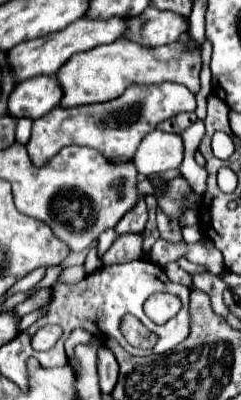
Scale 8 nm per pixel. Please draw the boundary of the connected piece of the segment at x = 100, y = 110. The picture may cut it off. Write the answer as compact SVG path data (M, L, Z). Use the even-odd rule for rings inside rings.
M169 81L159 85L133 83L117 99L93 105L79 105L71 109L55 107L49 115L33 121L27 153L35 167L43 167L65 145L89 143L89 147L101 151L101 155L109 163L127 163L133 159L141 139L149 131L153 131L159 121L165 121L185 111L195 111L195 95L187 87Z

